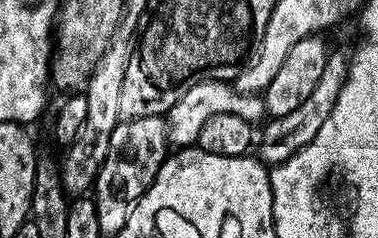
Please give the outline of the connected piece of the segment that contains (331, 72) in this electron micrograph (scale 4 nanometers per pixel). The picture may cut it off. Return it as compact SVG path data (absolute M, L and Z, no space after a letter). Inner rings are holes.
M332 50L327 57L325 73L321 73L321 81L317 81L313 93L309 93L309 97L305 97L305 101L301 101L301 105L293 109L293 113L285 113L285 117L266 120L267 128L263 131L263 140L260 143L258 140L257 143L258 158L268 165L284 163L286 159L293 157L293 153L305 149L305 145L309 145L313 137L317 137L321 125L325 125L325 117L329 117L329 113L333 113L333 105L337 105L337 93L341 93L347 80L348 62L346 54L343 56L341 52Z

